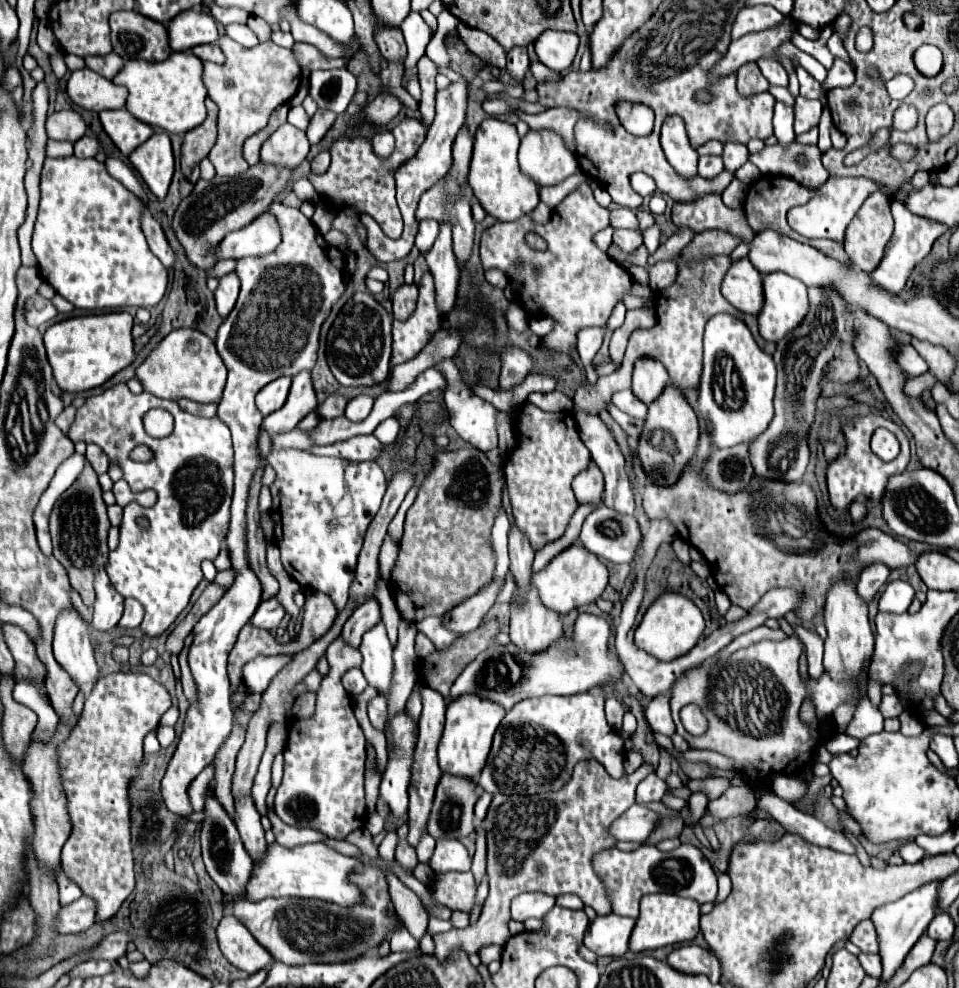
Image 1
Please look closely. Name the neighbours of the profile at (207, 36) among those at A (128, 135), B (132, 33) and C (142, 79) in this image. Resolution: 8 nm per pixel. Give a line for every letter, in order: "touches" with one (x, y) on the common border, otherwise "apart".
A: apart
B: touches (168, 38)
C: touches (181, 51)

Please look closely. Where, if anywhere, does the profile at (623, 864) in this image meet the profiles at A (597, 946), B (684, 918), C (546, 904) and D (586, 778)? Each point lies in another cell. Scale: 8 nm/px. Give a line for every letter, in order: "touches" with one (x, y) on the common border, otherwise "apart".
A: touches (623, 915)
B: touches (668, 893)
C: apart
D: touches (600, 877)

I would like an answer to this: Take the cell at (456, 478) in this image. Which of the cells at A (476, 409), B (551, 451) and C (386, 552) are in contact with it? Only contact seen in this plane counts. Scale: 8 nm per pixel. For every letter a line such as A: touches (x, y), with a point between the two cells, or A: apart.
A: touches (475, 447)
B: touches (503, 475)
C: touches (394, 563)

